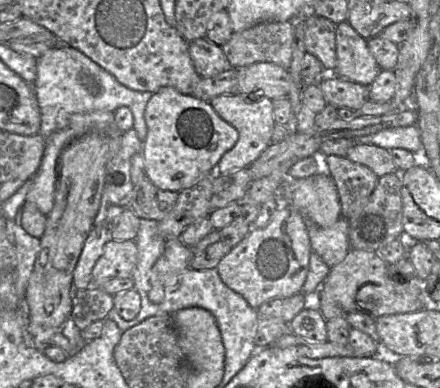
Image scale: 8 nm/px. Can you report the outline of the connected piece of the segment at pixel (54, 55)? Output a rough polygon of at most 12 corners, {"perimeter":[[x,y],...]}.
{"perimeter":[[51,47],[33,84],[46,139],[73,115],[128,107],[144,142],[153,93],[79,50]]}

